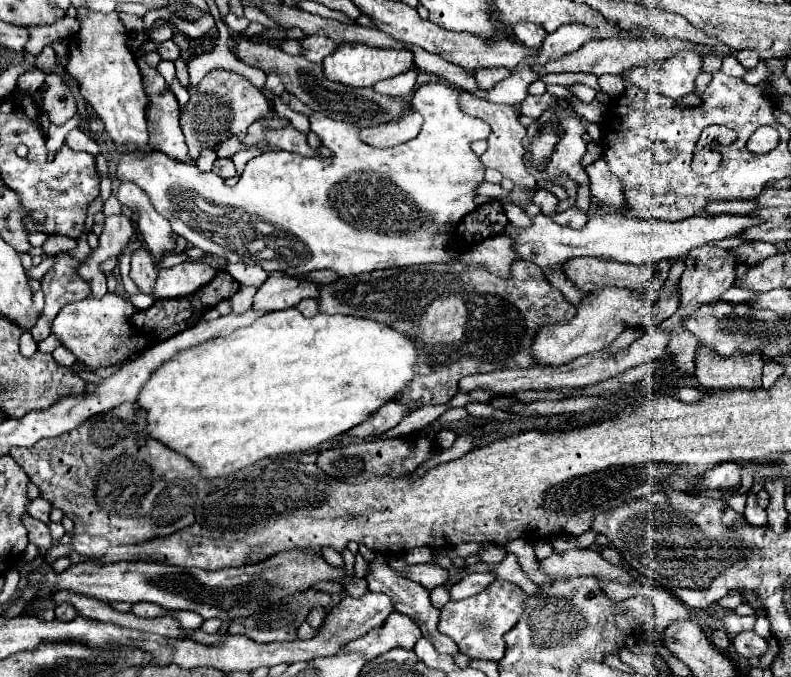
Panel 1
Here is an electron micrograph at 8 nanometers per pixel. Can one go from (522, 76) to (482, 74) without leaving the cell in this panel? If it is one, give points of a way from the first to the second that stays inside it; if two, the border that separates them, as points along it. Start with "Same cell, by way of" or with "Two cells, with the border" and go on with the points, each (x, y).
Two cells, with the border (478, 88), (484, 90), (491, 90), (493, 87), (495, 87), (497, 83), (500, 83), (503, 79), (509, 77), (509, 75), (511, 75), (511, 70)

